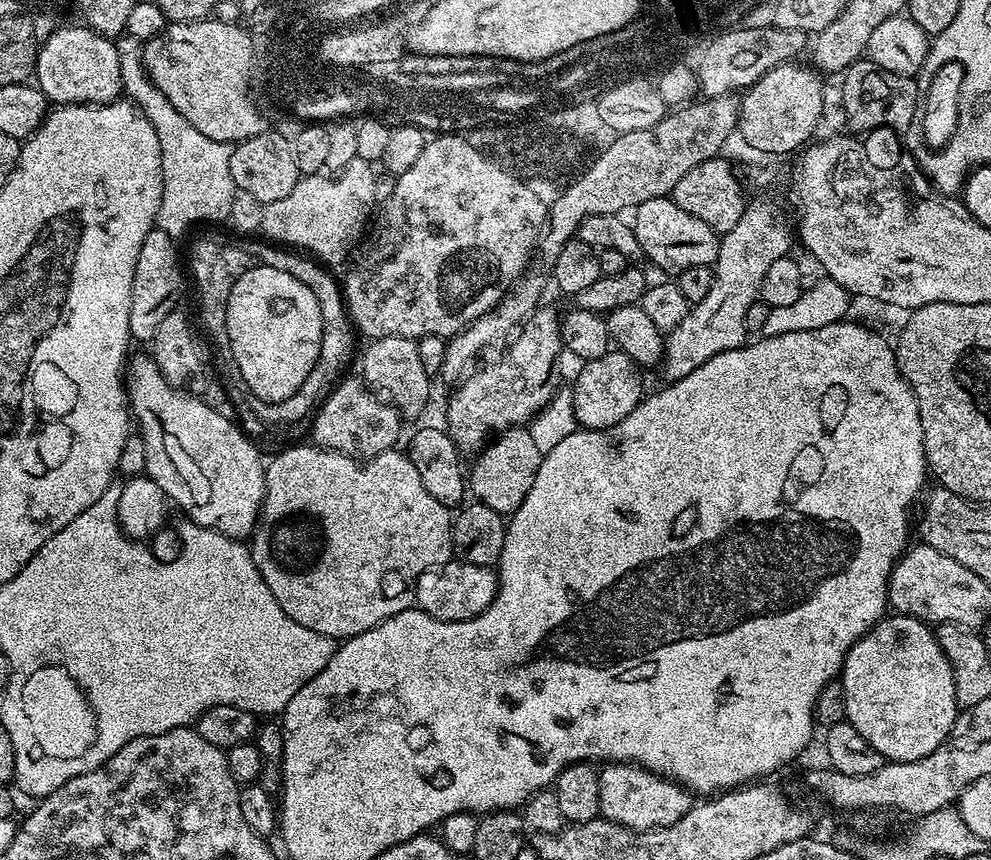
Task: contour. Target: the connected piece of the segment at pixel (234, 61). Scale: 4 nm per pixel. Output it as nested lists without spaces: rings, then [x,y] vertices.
[[[215,18],[181,24],[168,22],[163,30],[157,36],[149,38],[143,47],[145,70],[154,86],[169,99],[174,109],[178,110],[191,126],[196,127],[207,138],[230,144],[254,138],[265,132],[264,116],[256,109],[256,104],[248,93],[248,86],[253,83],[254,78],[248,75],[248,67],[252,65],[248,58],[248,40],[241,36],[238,23],[227,24]]]

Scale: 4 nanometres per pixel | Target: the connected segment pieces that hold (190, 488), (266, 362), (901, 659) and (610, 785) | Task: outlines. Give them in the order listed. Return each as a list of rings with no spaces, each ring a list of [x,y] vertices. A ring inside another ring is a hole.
[[[151,355],[131,357],[126,368],[126,391],[131,415],[140,423],[138,435],[146,446],[144,472],[164,491],[173,505],[184,511],[183,515],[200,527],[209,528],[231,539],[243,541],[256,531],[256,521],[264,506],[265,461],[253,442],[235,423],[233,425],[220,412],[215,412],[199,396],[189,396],[176,391],[162,378]]]
[[[257,264],[254,268],[247,268],[230,290],[226,330],[234,362],[250,393],[264,404],[280,403],[302,386],[318,361],[319,347],[322,346],[322,313],[310,286],[302,286],[302,282],[298,282],[294,274],[286,274],[286,270]]]
[[[899,614],[885,615],[873,628],[854,642],[852,649],[846,654],[844,667],[842,669],[842,683],[846,694],[846,720],[882,754],[888,762],[914,762],[918,758],[926,758],[926,754],[934,754],[934,750],[944,747],[946,741],[952,736],[952,727],[956,721],[958,705],[956,703],[956,691],[954,690],[954,674],[950,670],[950,662],[946,654],[942,654],[942,646],[938,646],[936,633],[925,621],[914,618],[913,616],[901,616]]]
[[[608,762],[599,769],[600,774],[600,816],[615,824],[627,824],[629,828],[638,831],[650,830],[670,826],[682,818],[691,810],[694,796],[683,784],[677,784],[675,780],[669,780],[667,776],[657,776],[656,773],[641,768],[638,764],[627,762]]]

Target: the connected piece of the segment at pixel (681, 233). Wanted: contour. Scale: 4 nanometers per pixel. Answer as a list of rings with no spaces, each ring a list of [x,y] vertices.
[[[668,196],[650,198],[634,209],[634,227],[640,243],[641,253],[649,256],[660,268],[671,274],[679,274],[686,266],[715,265],[716,255],[720,249],[718,233],[706,222],[694,218],[694,214],[686,214],[682,206],[678,206]]]

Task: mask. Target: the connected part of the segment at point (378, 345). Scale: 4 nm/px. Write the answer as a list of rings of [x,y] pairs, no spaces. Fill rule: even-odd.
[[[378,336],[367,341],[368,345],[359,353],[359,379],[370,392],[392,405],[401,417],[420,416],[428,404],[428,395],[432,388],[428,385],[430,374],[422,367],[422,358],[418,355],[416,341],[405,336]]]

